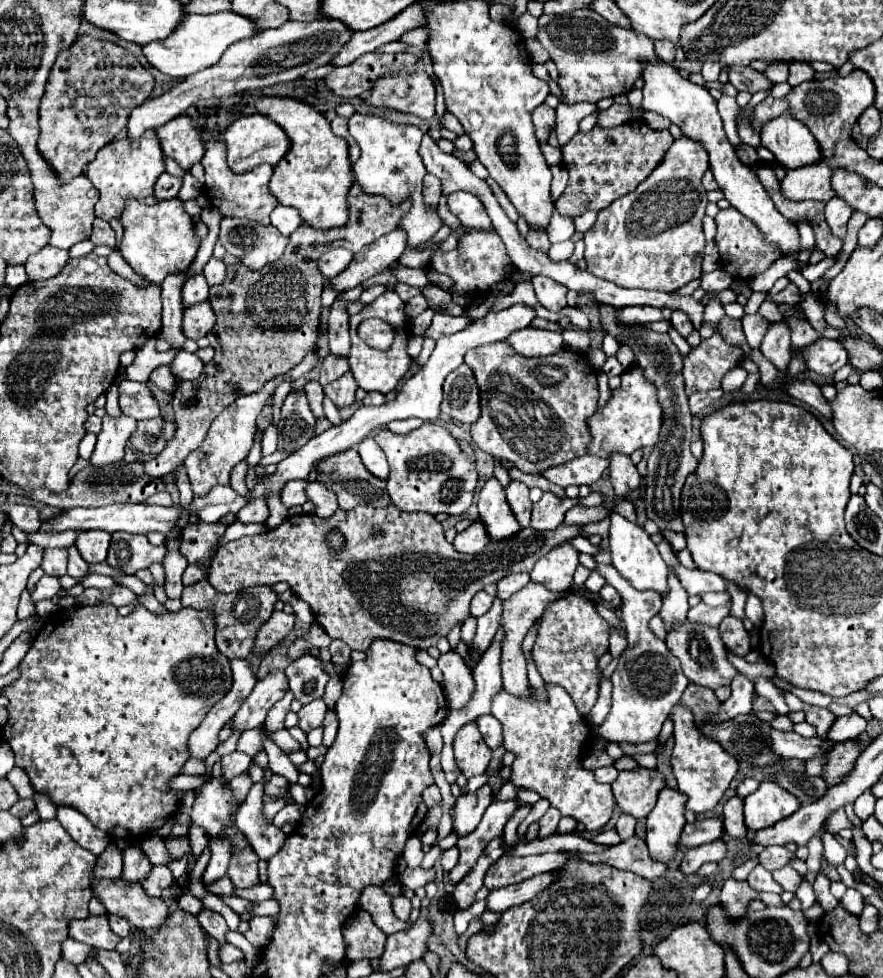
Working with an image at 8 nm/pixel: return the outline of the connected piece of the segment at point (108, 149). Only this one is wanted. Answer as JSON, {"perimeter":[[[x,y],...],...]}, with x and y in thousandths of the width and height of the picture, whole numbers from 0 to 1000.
{"perimeter":[[[176,134],[164,136],[164,140],[160,140],[160,144],[135,142],[135,144],[119,148],[94,175],[114,197],[114,201],[108,210],[108,220],[119,226],[135,224],[137,214],[144,203],[155,203],[164,210],[178,208],[178,203],[173,201],[173,189],[176,189],[178,181],[182,177],[187,177],[185,161],[187,158],[182,154],[182,146],[178,144]]]}

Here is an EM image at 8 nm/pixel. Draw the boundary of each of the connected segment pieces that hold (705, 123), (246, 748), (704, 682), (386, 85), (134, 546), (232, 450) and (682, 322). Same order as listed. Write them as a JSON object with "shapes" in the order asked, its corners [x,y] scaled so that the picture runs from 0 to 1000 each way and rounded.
{"shapes":[[[[730,62],[730,66],[726,66],[726,69],[728,69],[726,81],[730,83],[730,87],[728,87],[728,111],[742,113],[742,116],[760,122],[760,126],[769,128],[778,140],[794,144],[796,150],[803,154],[803,173],[805,173],[810,185],[814,187],[814,193],[821,197],[821,203],[837,218],[841,218],[848,226],[853,226],[857,230],[857,234],[864,238],[866,248],[878,251],[880,257],[884,259],[884,263],[903,261],[907,257],[903,232],[878,214],[866,191],[860,187],[857,181],[853,181],[853,177],[848,177],[848,171],[844,171],[839,165],[835,165],[835,158],[830,156],[830,148],[821,140],[819,124],[817,124],[814,113],[812,113],[812,103],[803,97],[803,93],[798,89],[783,85],[780,81],[773,81],[755,64]]],[[[298,741],[291,743],[291,745],[282,745],[282,749],[273,749],[273,754],[271,754],[271,758],[268,758],[268,768],[275,768],[275,770],[280,770],[280,772],[284,772],[284,774],[287,774],[291,768],[296,768],[296,766],[298,766],[296,745],[298,745]]],[[[776,635],[773,639],[762,641],[762,643],[755,647],[755,653],[753,653],[753,655],[755,655],[758,666],[760,666],[764,672],[769,672],[771,682],[773,682],[773,688],[776,688],[776,692],[778,692],[783,698],[810,707],[810,704],[814,704],[814,702],[819,702],[819,700],[828,700],[828,696],[832,694],[835,684],[832,684],[830,678],[826,676],[823,662],[821,662],[821,657],[819,657],[817,651],[814,651],[812,641],[780,639],[780,635]]],[[[481,73],[450,77],[438,75],[425,85],[413,103],[422,109],[461,113],[477,122],[488,122],[493,118],[493,89]]],[[[128,545],[121,576],[126,580],[139,582],[144,588],[151,588],[155,582],[169,580],[171,576],[182,576],[187,565],[189,565],[187,557],[182,559],[171,557],[164,547]]],[[[352,357],[343,369],[332,375],[330,379],[325,379],[323,383],[316,383],[307,390],[302,390],[293,400],[289,402],[280,402],[280,404],[273,404],[264,410],[264,414],[259,414],[241,433],[239,433],[239,439],[230,451],[230,455],[219,461],[219,465],[214,465],[210,469],[210,478],[212,478],[212,486],[214,486],[214,492],[216,492],[216,498],[219,498],[219,504],[221,506],[232,506],[241,496],[259,496],[259,482],[264,480],[266,473],[275,471],[280,465],[282,465],[282,459],[287,455],[287,447],[291,443],[291,426],[293,422],[298,420],[300,412],[309,406],[311,398],[316,392],[320,390],[327,390],[327,392],[334,392],[339,385],[348,383],[361,369],[361,363],[359,363],[359,357]]],[[[762,316],[760,318],[760,330],[773,345],[778,345],[785,338],[785,330],[780,328],[780,324],[771,316]]]]}

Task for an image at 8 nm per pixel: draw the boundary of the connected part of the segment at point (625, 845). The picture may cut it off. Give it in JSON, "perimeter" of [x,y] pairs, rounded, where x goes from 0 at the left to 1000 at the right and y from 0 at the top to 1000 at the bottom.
{"perimeter":[[[717,854],[715,858],[710,858],[701,864],[694,864],[685,872],[653,872],[653,874],[660,874],[663,880],[685,880],[699,889],[717,891],[735,901],[751,897],[755,891],[753,884],[749,884],[735,876],[730,858],[724,854]]]}

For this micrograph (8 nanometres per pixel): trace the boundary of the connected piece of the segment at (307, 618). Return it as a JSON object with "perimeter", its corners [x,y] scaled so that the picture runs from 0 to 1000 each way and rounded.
{"perimeter":[[[330,610],[327,612],[327,619],[334,623],[334,629],[336,629],[336,633],[341,635],[341,637],[354,637],[354,627],[352,627],[352,623],[345,619],[345,615],[341,615],[339,610]]]}

